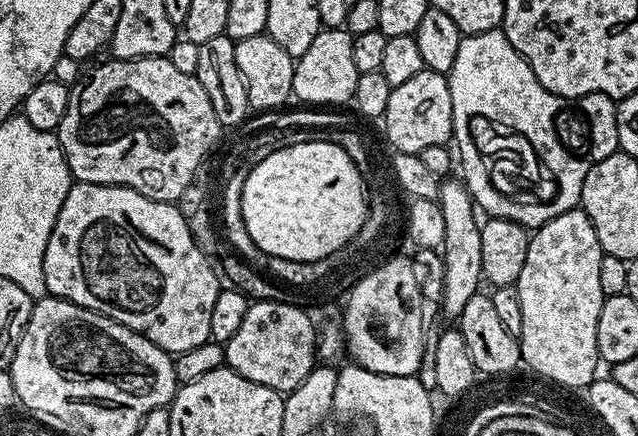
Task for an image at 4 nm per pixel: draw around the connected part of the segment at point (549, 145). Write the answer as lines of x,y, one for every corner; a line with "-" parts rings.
497,28
481,34
461,37
458,44
458,56
454,56
452,70
446,77
452,101
451,141
456,142
455,153
459,159
461,156
466,162
473,175
481,174
483,166
480,165
480,158
474,156
473,147
468,138
467,121
469,115
478,112
478,116
486,114
491,118
501,119
509,126
515,126
517,130
528,134
532,143
540,147
543,158
560,178
560,197
549,206
506,204
503,199
499,199
499,195
496,195
490,186
482,186
483,190
480,195
478,193
475,195
474,202
483,213
485,210
488,218
514,220
514,224
523,226
529,232
535,232
550,220
554,220
554,216
562,216
562,212
575,210
580,206
582,184
586,180
589,163
583,157
575,158
560,143
560,138
556,135
556,113
562,106
561,99
551,94
546,88
542,88
542,84
538,84
538,76
534,76
530,64
517,52
514,44
506,40
503,29

